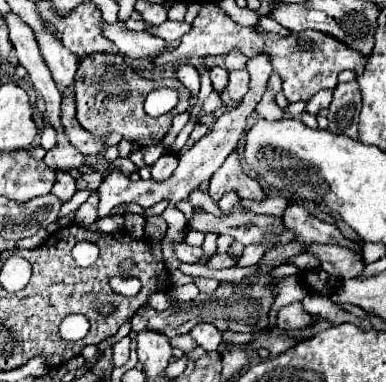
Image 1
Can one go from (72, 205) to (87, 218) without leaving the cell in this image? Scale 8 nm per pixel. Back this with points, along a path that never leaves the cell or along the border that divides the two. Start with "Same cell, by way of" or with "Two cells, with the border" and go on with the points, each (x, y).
Two cells, with the border (76, 212), (80, 208), (80, 206), (82, 206), (82, 204), (84, 204), (84, 202), (88, 200), (90, 195), (94, 193)

